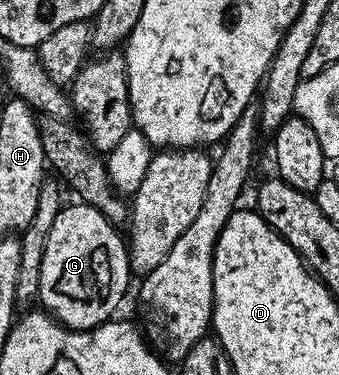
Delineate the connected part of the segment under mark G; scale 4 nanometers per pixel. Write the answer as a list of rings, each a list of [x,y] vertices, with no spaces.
[[[74,202],[74,207],[62,206],[55,225],[51,225],[51,237],[47,237],[47,249],[43,253],[43,269],[39,273],[39,303],[64,327],[72,331],[89,331],[114,318],[113,310],[121,303],[129,287],[129,252],[124,238],[117,236],[118,228],[99,213],[99,209],[86,203]]]

